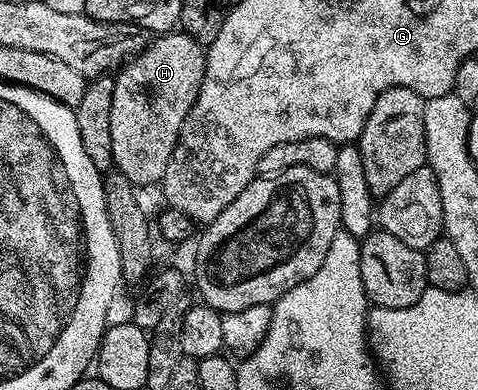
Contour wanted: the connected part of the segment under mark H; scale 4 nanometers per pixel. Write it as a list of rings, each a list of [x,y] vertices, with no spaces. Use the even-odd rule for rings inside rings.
[[[171,31],[155,36],[141,53],[130,58],[121,69],[117,70],[110,112],[113,168],[125,175],[136,187],[157,186],[161,182],[168,167],[168,159],[172,159],[172,151],[176,151],[176,143],[180,139],[180,127],[184,127],[184,119],[188,119],[188,111],[192,111],[192,103],[196,103],[196,95],[204,79],[205,66],[204,46],[186,33]]]

